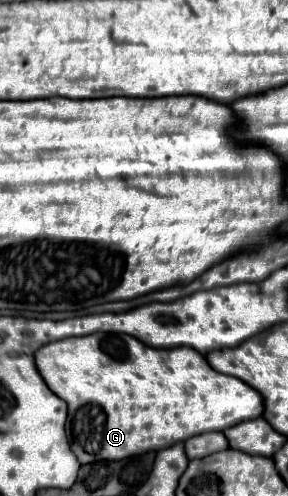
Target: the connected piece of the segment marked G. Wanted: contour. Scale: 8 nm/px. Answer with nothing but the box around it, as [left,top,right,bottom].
[36,333,262,463]

